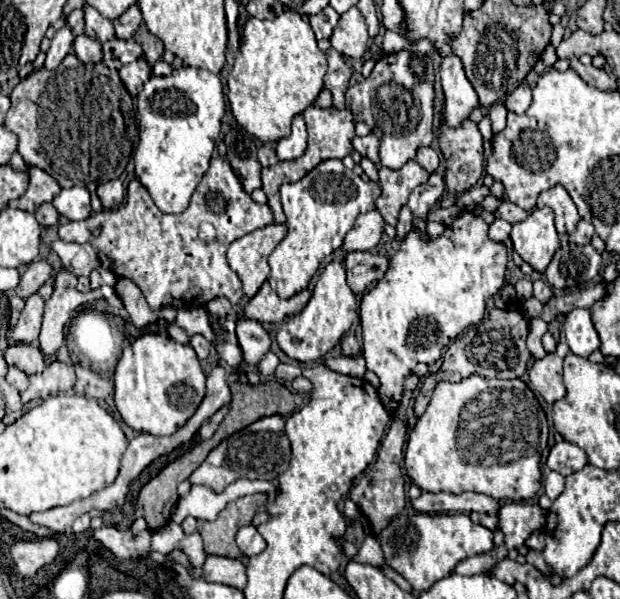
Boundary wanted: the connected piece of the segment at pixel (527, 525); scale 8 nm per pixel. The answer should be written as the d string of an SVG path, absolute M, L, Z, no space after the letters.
M506 503L498 511L498 527L506 537L508 549L518 549L530 533L546 525L546 511L538 503Z

